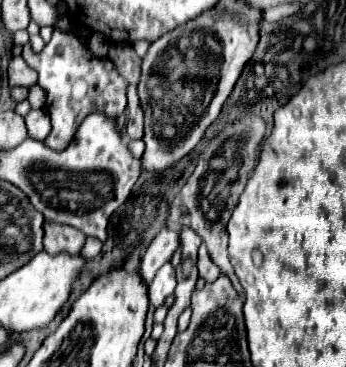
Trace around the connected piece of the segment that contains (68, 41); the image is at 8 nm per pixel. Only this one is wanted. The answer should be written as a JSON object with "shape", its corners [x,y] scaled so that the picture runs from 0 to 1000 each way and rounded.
{"shape":[[[159,79],[147,112],[124,128],[118,144],[95,144],[84,123],[66,128],[66,161],[78,177],[90,177],[101,193],[113,193],[113,232],[136,253],[136,302],[147,313],[153,351],[142,373],[124,384],[136,401],[176,411],[199,395],[199,379],[211,379],[211,362],[234,341],[234,324],[257,313],[263,302],[292,302],[315,319],[338,319],[361,302],[367,286],[367,221],[338,199],[332,177],[298,155],[275,155],[211,90]]]}

